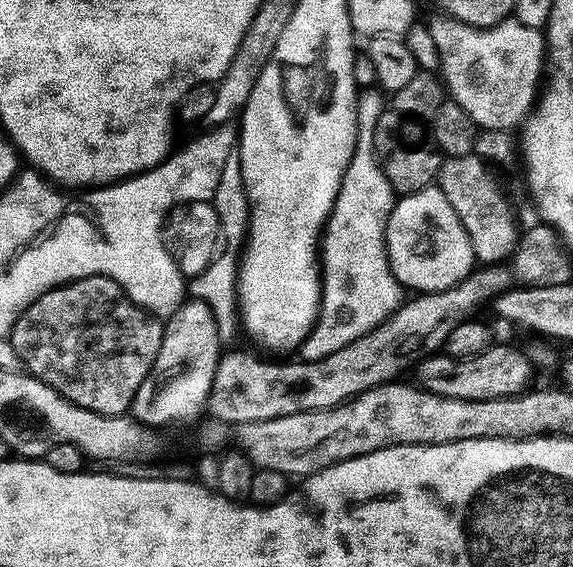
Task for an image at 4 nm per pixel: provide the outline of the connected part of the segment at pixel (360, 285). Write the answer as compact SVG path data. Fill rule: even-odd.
M378 87L363 88L358 94L358 142L320 241L324 293L334 304L334 325L342 332L336 339L338 345L347 345L352 340L351 334L367 333L388 320L404 300L403 286L394 278L386 255L386 224L396 194L374 152L376 119L384 112L382 97L383 90ZM358 312L362 312L362 317ZM349 329L351 334L346 334Z

